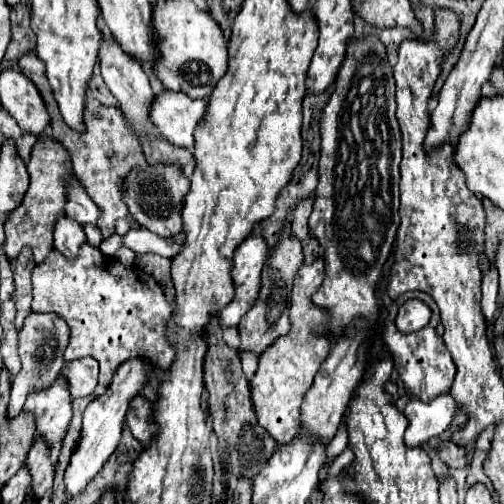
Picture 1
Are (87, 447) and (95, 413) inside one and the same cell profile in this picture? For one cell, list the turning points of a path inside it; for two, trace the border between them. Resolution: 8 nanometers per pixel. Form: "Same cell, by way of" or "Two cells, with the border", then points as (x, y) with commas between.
Same cell, by way of (92, 429)

